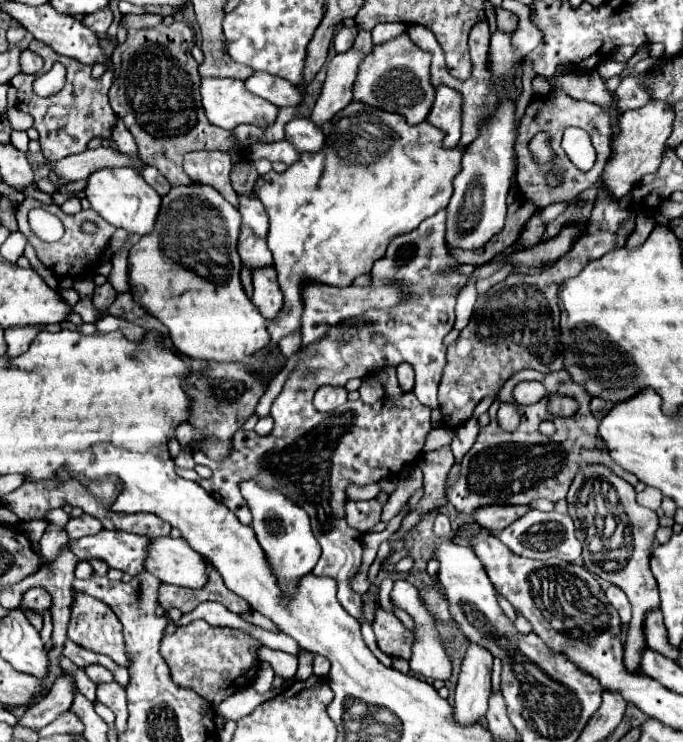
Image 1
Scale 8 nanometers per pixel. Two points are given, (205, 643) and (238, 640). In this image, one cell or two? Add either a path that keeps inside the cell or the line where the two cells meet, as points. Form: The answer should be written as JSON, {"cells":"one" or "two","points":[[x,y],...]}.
{"cells":"one","points":[[222,640]]}

